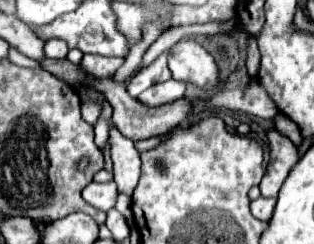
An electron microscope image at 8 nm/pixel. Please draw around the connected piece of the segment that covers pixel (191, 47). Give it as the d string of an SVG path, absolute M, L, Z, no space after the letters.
M180 40L172 46L168 66L174 80L214 90L220 84L220 68L214 56L194 40Z

